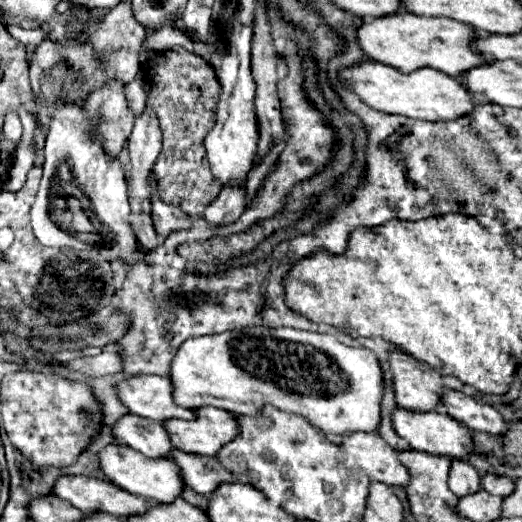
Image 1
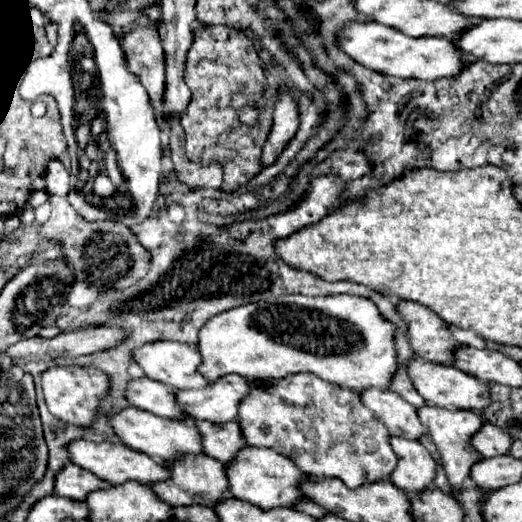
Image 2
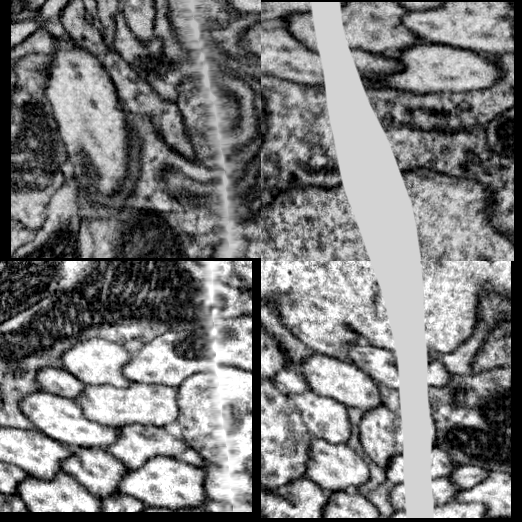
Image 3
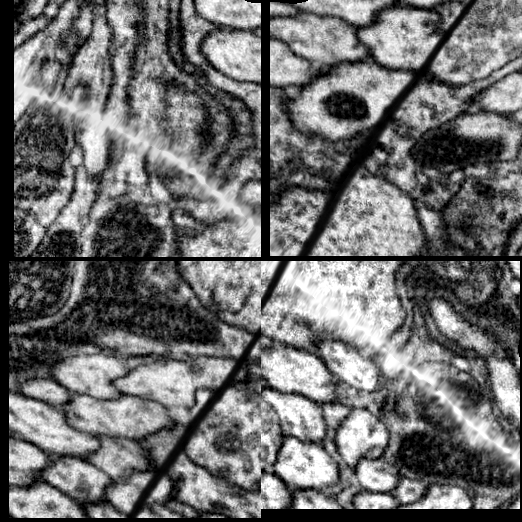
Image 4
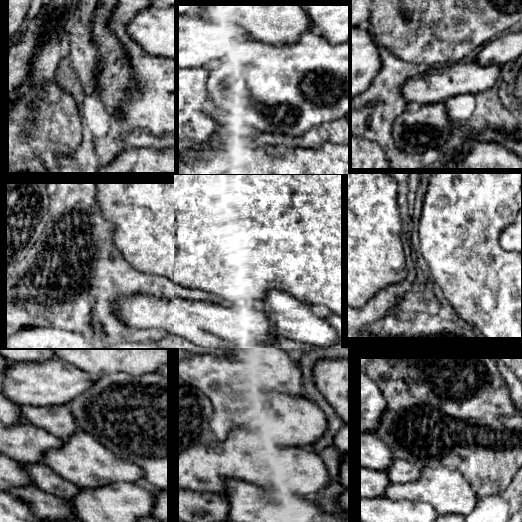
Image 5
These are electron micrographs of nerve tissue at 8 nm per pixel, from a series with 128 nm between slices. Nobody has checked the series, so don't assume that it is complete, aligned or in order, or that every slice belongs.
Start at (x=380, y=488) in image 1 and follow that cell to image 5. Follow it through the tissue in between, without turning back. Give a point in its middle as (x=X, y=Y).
(x=293, y=421)

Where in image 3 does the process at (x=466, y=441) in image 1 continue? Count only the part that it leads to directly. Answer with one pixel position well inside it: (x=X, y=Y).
(x=327, y=376)

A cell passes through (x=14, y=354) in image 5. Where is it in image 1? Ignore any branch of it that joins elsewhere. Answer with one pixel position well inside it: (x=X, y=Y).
(x=150, y=397)

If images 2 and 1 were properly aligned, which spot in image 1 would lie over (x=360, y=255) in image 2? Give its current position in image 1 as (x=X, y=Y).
(x=325, y=286)

